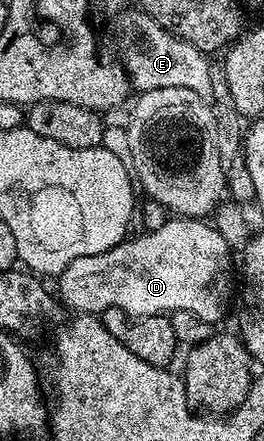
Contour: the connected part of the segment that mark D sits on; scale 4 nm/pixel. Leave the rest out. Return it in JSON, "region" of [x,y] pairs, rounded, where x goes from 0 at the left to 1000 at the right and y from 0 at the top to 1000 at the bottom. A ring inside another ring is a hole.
{"region":[[[636,497],[625,499],[595,519],[561,519],[545,524],[534,537],[511,533],[447,549],[417,569],[386,569],[371,578],[311,578],[311,587],[280,587],[250,608],[220,621],[227,637],[227,673],[288,710],[341,710],[352,714],[386,714],[405,701],[458,701],[477,705],[500,719],[564,719],[568,714],[644,714],[659,705],[735,705],[750,723],[780,723],[807,732],[830,732],[864,710],[864,680],[879,673],[879,583],[883,567],[867,565],[856,542],[818,522],[814,508],[792,506],[773,497]]]}

